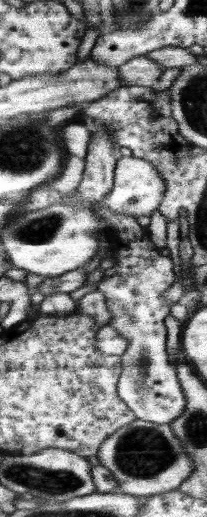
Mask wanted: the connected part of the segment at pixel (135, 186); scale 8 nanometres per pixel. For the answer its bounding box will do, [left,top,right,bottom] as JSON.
[104,154,166,218]

